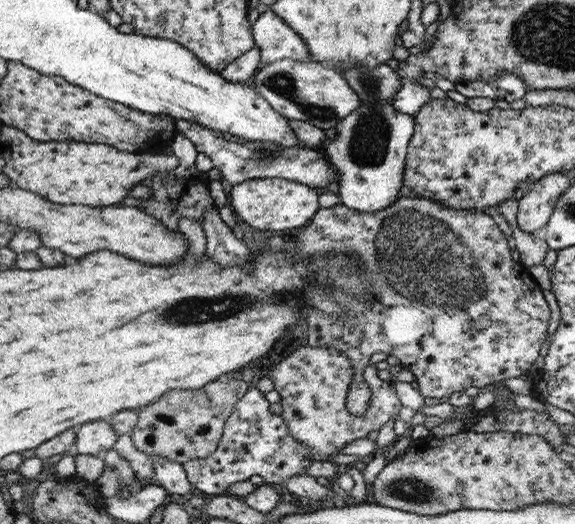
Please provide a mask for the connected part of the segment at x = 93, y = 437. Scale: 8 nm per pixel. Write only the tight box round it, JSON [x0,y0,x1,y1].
[73,418,118,456]

